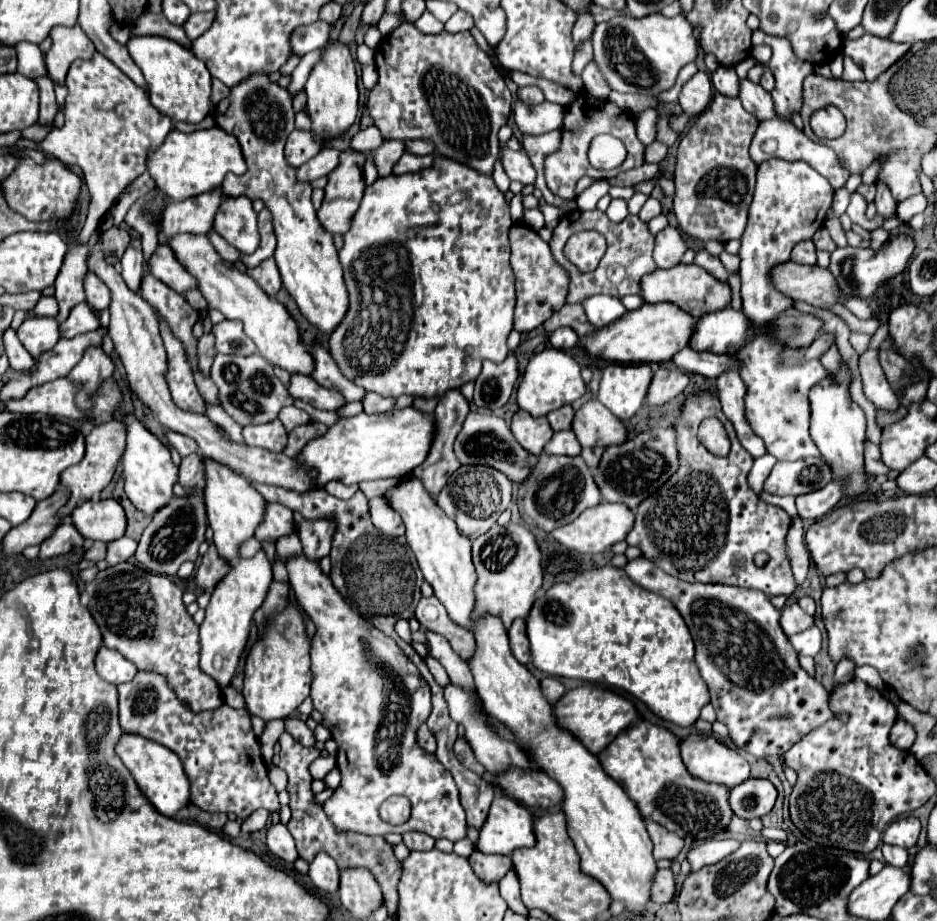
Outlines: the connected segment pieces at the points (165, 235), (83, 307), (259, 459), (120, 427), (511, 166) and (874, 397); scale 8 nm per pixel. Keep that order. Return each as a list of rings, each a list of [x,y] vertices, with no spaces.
[[[212,190],[210,194],[200,194],[198,198],[188,198],[186,202],[172,202],[164,208],[158,228],[158,244],[170,244],[176,234],[208,234],[214,224],[214,214],[222,202],[222,190]]]
[[[86,302],[74,306],[68,314],[68,318],[60,324],[60,336],[62,338],[74,338],[78,334],[86,334],[92,332],[100,326],[98,318],[92,314],[92,310],[88,308]]]
[[[98,244],[94,248],[94,252],[88,256],[88,268],[98,274],[98,278],[102,278],[106,282],[106,286],[112,290],[112,304],[110,304],[110,328],[108,334],[114,342],[116,352],[122,358],[122,364],[128,372],[128,382],[130,388],[136,392],[136,396],[150,406],[152,414],[160,420],[160,424],[168,430],[180,432],[184,436],[190,436],[196,440],[198,444],[198,452],[214,458],[216,462],[222,462],[226,466],[230,466],[232,470],[238,470],[238,474],[246,476],[246,480],[250,482],[266,482],[266,484],[274,484],[274,486],[282,486],[286,490],[294,490],[298,494],[310,492],[314,490],[314,478],[316,472],[308,470],[306,466],[302,466],[298,460],[288,458],[286,454],[274,454],[262,448],[250,448],[244,444],[236,444],[236,442],[226,442],[226,438],[222,438],[220,430],[214,430],[214,422],[210,422],[208,418],[202,418],[202,414],[190,414],[190,412],[182,412],[178,410],[178,406],[174,406],[172,398],[170,398],[170,390],[166,386],[166,350],[158,332],[158,320],[150,308],[150,304],[142,298],[140,292],[132,292],[124,278],[114,270],[114,266],[110,266],[104,258],[102,252],[98,250]]]
[[[110,420],[106,424],[94,426],[88,436],[86,436],[86,456],[82,458],[82,462],[78,462],[76,466],[70,466],[66,472],[62,472],[62,488],[70,490],[70,502],[60,510],[62,516],[70,516],[72,508],[78,504],[78,500],[82,498],[92,498],[96,492],[102,492],[114,478],[116,466],[124,454],[126,448],[126,424],[124,420]]]
[[[504,146],[502,148],[502,164],[504,164],[504,170],[510,176],[510,180],[518,180],[524,186],[534,186],[536,170],[534,170],[532,162],[528,160],[526,152],[522,152],[522,150],[514,152],[508,146]]]
[[[866,350],[858,358],[858,368],[862,376],[864,396],[874,404],[876,410],[894,412],[900,406],[900,398],[890,388],[886,374],[878,362],[878,350]]]

